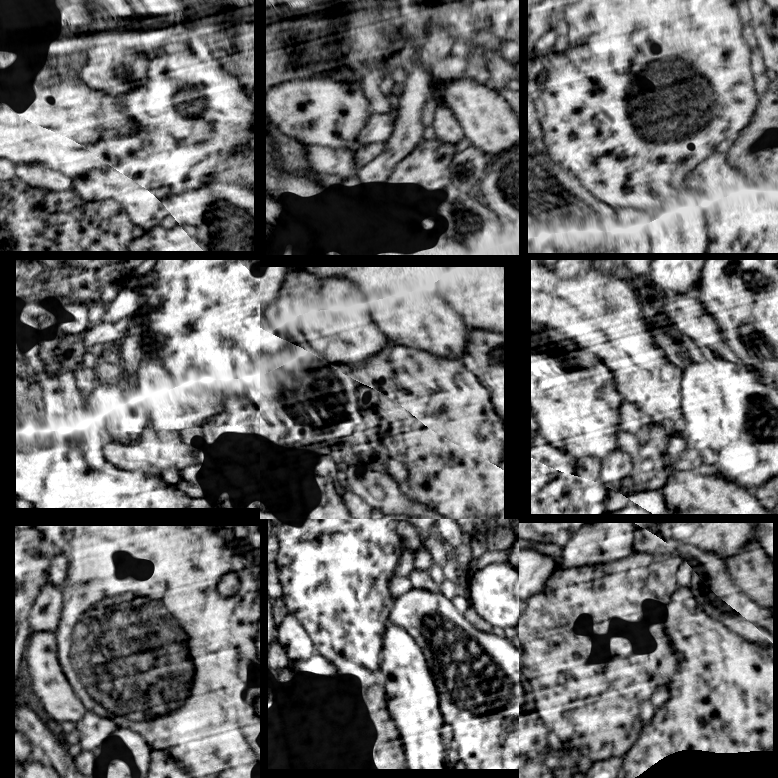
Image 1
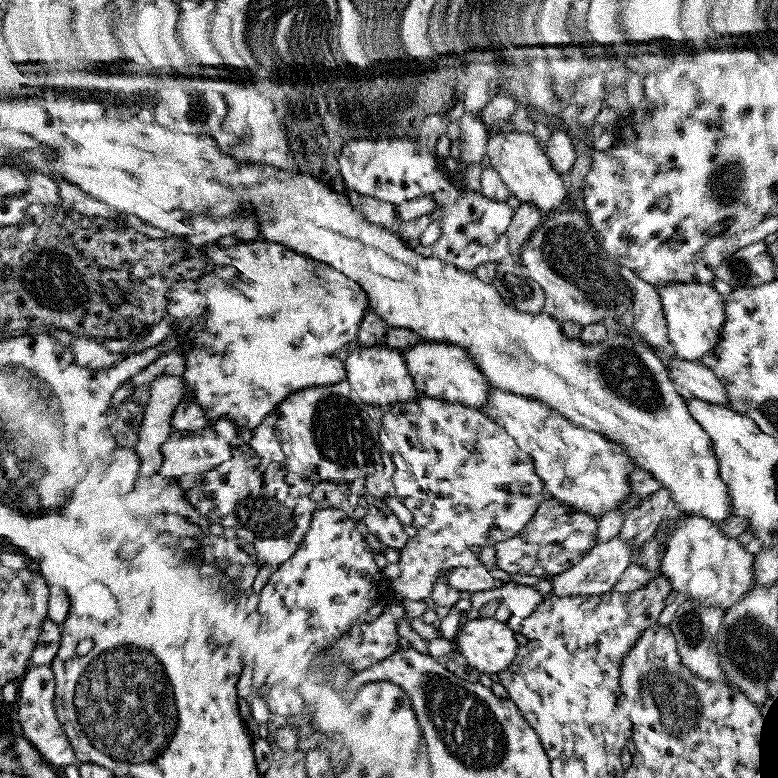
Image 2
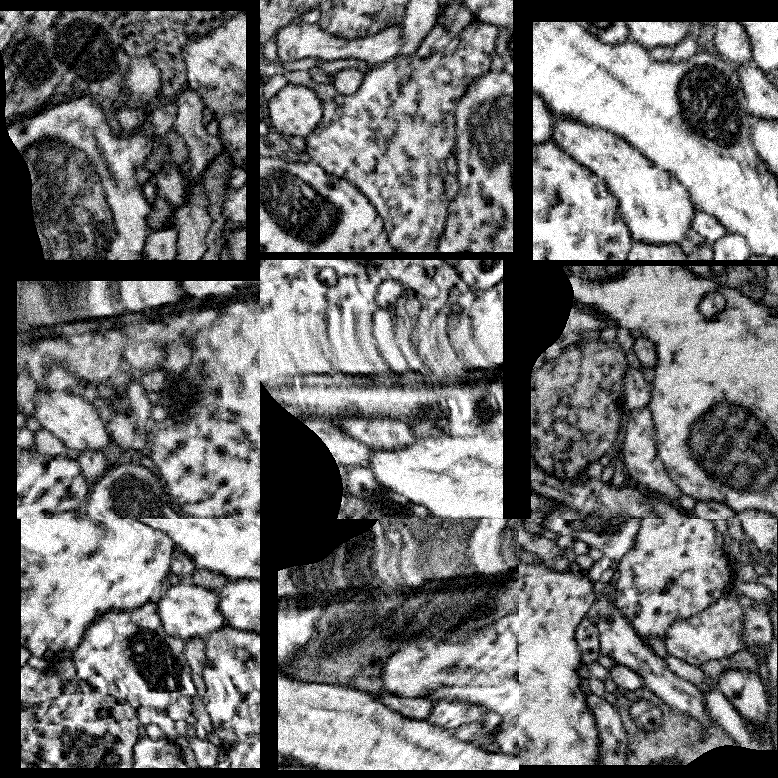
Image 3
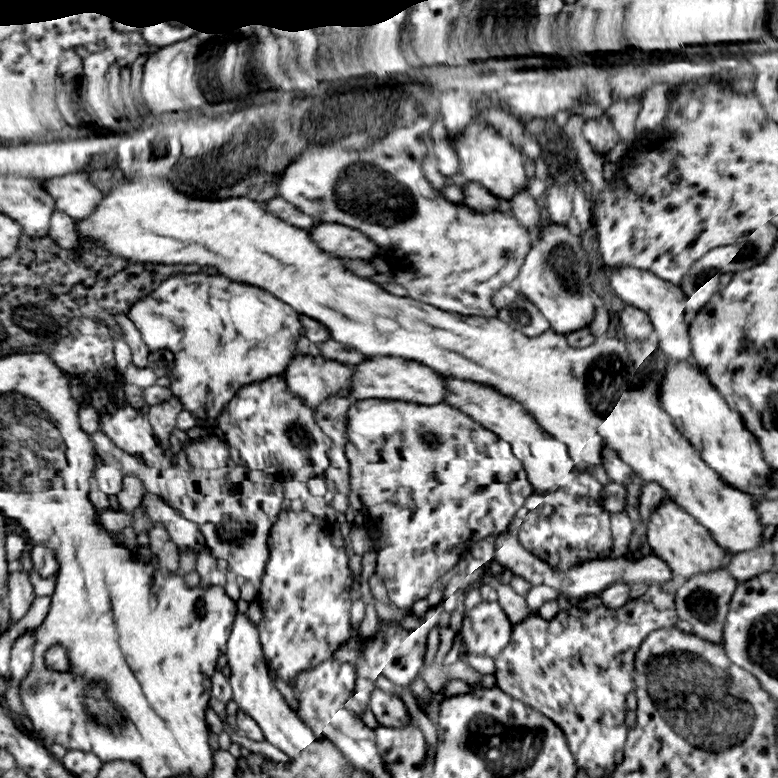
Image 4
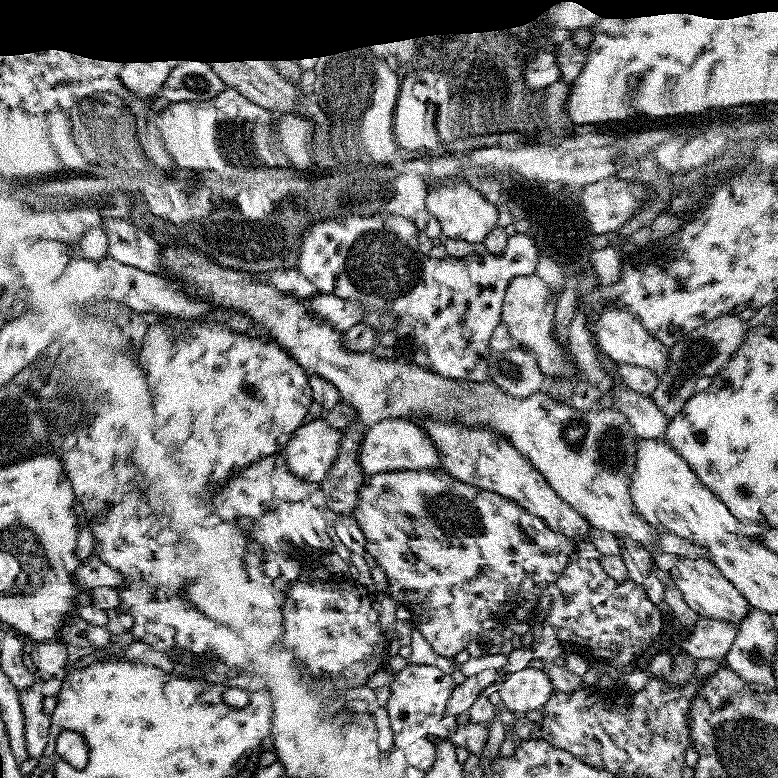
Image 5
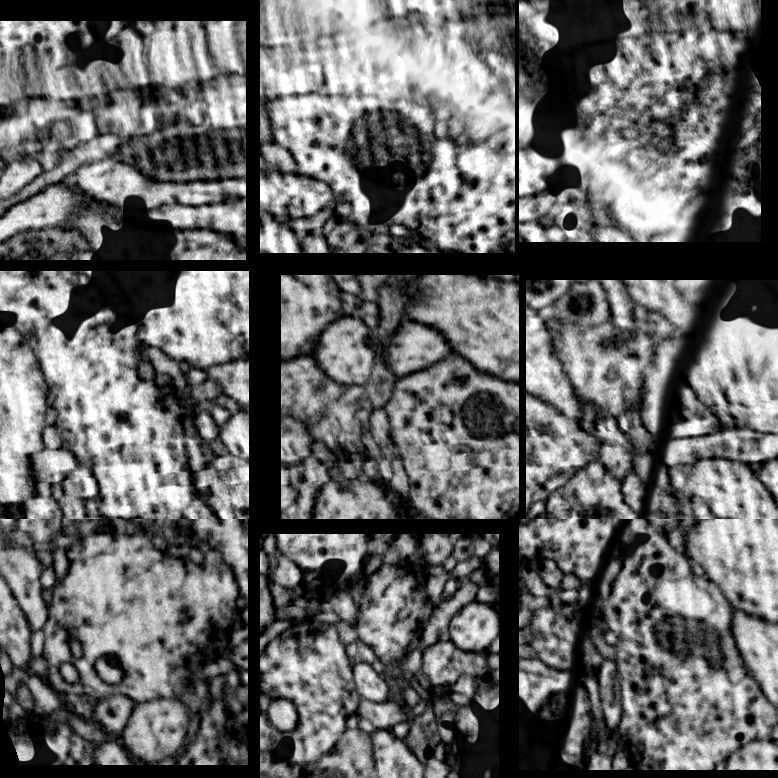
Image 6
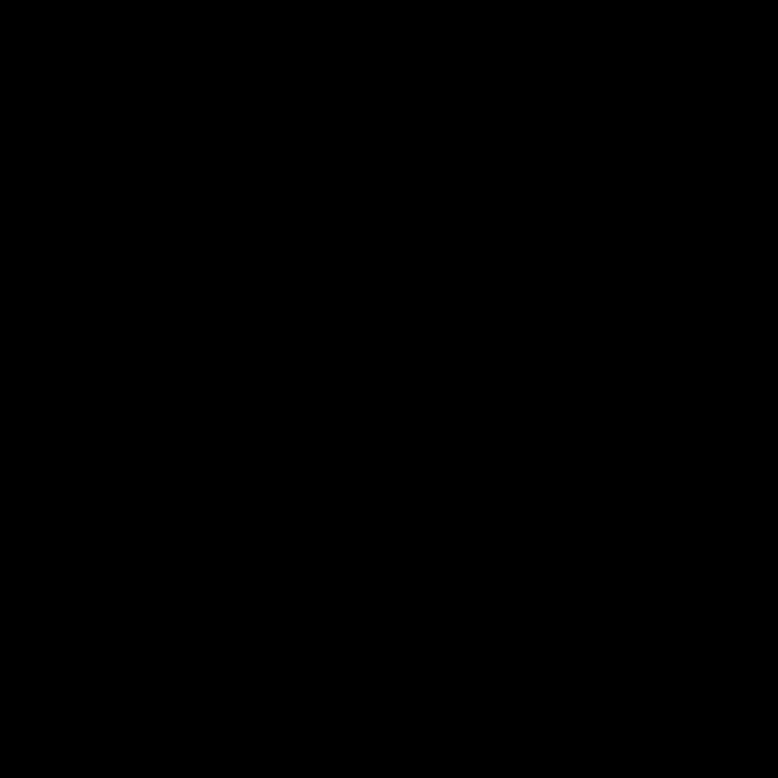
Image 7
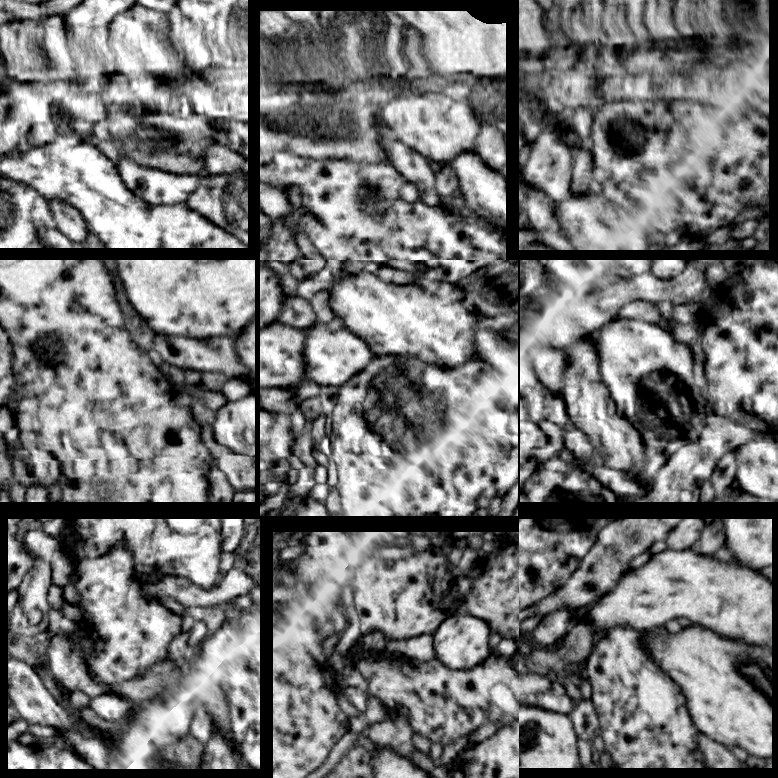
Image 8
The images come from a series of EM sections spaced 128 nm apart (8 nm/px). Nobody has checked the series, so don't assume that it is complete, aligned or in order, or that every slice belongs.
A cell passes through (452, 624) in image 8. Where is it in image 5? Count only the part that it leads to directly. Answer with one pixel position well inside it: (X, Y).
(525, 689)

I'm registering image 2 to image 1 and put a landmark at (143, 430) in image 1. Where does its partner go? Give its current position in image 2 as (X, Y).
(141, 478)

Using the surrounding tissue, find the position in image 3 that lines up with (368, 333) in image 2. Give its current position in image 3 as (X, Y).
(188, 581)

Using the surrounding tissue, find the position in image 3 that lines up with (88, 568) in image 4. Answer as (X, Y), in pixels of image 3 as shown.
(687, 332)

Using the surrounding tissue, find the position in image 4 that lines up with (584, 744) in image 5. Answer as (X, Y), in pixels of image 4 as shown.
(531, 683)

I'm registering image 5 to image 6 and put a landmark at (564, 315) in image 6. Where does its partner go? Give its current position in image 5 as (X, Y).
(535, 409)

